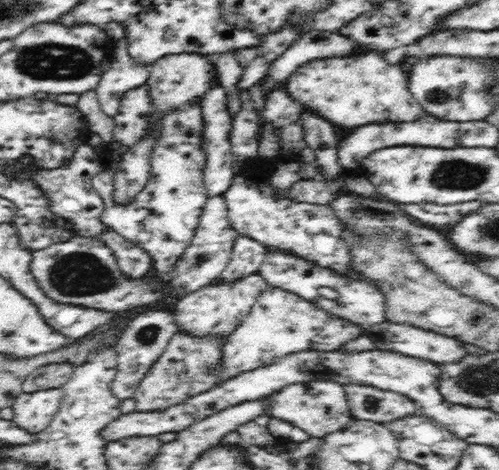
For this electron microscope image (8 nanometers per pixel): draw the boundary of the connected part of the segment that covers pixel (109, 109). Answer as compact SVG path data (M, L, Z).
M126 36L112 45L110 67L102 73L94 89L101 109L109 117L120 112L120 99L125 92L143 85L150 76L151 65L135 63L127 54L127 45Z

